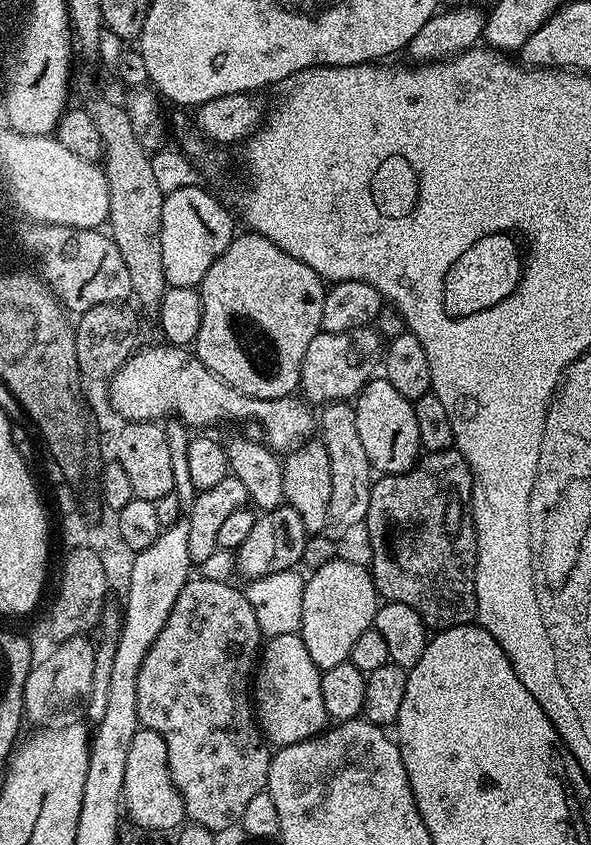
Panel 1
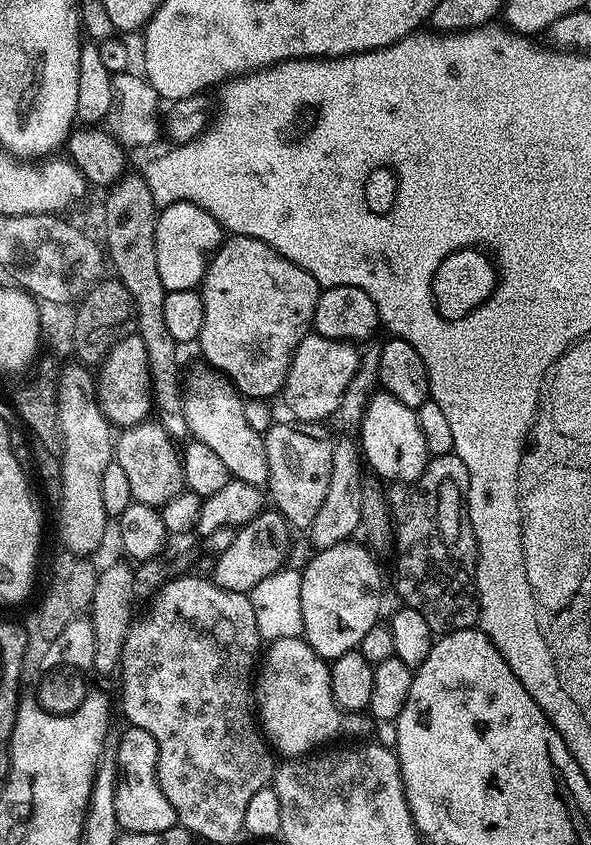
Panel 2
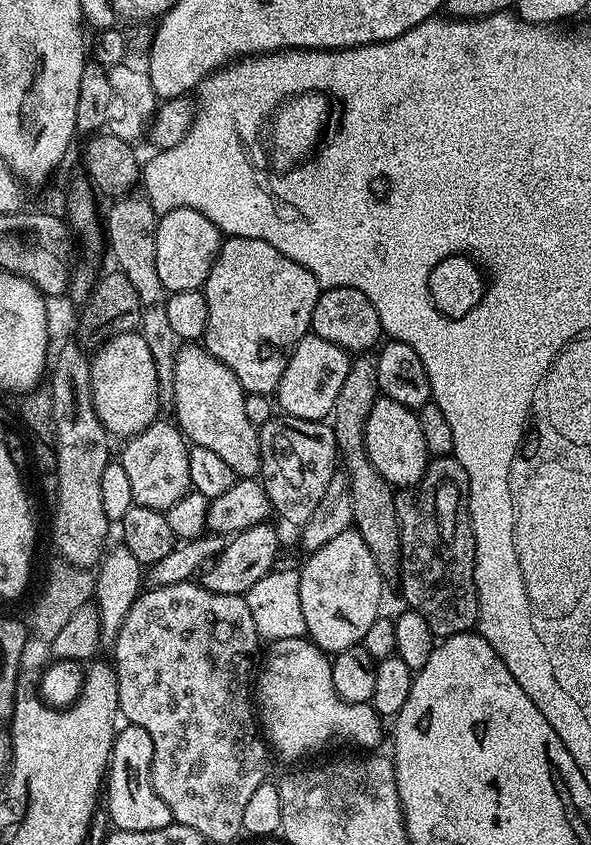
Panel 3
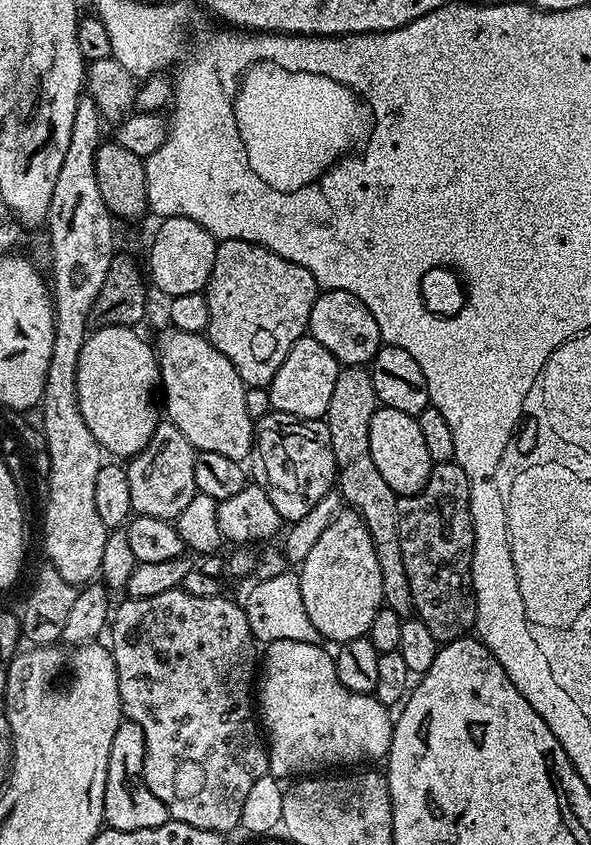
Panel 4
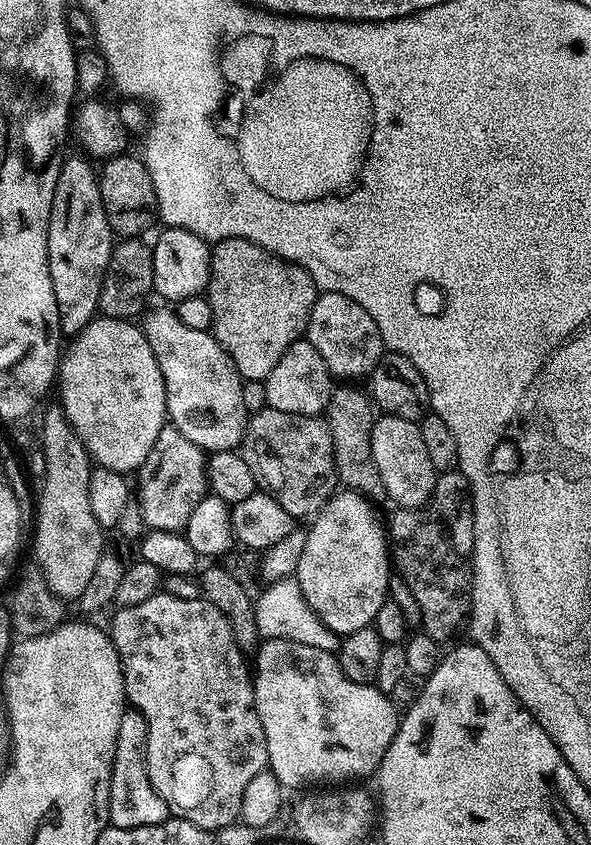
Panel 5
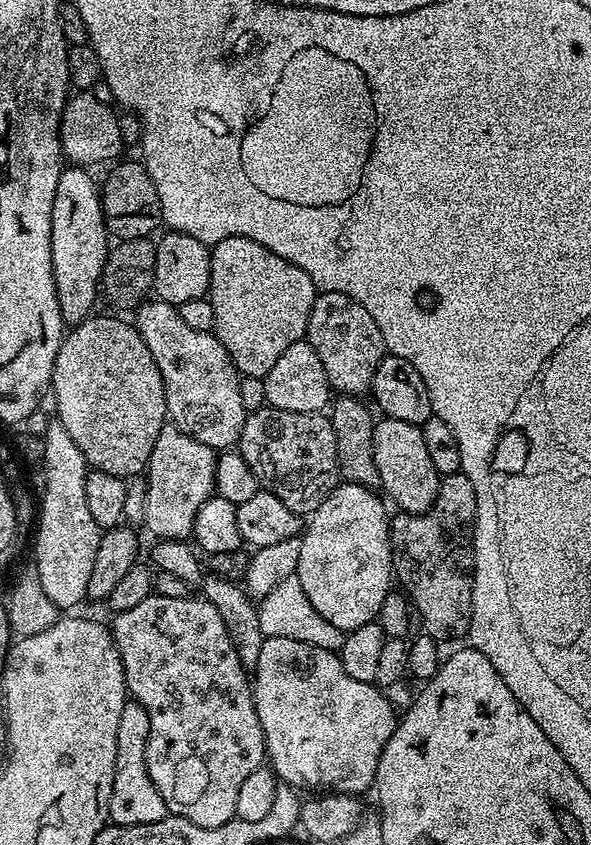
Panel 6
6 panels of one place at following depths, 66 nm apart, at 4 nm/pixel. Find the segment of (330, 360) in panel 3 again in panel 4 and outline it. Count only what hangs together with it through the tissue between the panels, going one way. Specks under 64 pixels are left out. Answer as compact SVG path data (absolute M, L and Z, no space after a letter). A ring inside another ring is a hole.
M307 334L300 336L294 346L290 346L290 354L286 354L286 362L278 366L278 374L274 374L268 383L271 411L282 414L294 414L303 420L319 420L327 414L330 398L333 397L334 382L337 381L342 366L318 342Z

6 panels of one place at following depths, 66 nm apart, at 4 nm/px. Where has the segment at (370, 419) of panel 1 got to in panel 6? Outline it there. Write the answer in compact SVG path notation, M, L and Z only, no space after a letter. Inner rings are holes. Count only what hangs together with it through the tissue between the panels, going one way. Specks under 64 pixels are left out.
M377 419L373 430L373 448L374 463L380 475L379 487L388 491L387 499L392 499L401 512L430 510L438 494L441 475L434 470L434 462L430 462L430 453L426 451L420 428L410 422Z

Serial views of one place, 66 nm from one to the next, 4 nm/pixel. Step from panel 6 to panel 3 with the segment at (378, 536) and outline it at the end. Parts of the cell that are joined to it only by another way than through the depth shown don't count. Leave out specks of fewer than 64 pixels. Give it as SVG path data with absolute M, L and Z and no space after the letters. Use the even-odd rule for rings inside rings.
M356 530L338 534L307 557L300 573L302 614L306 617L306 636L325 654L355 648L366 638L366 630L382 614L380 599L386 581L380 576L370 547Z

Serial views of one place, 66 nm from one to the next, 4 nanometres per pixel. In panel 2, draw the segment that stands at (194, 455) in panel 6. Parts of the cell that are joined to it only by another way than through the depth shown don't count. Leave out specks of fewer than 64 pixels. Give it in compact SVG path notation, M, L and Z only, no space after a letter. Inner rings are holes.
M152 418L143 420L141 424L131 424L114 440L114 463L122 466L130 481L130 494L138 504L160 508L170 502L170 498L185 491L180 457L177 443Z

